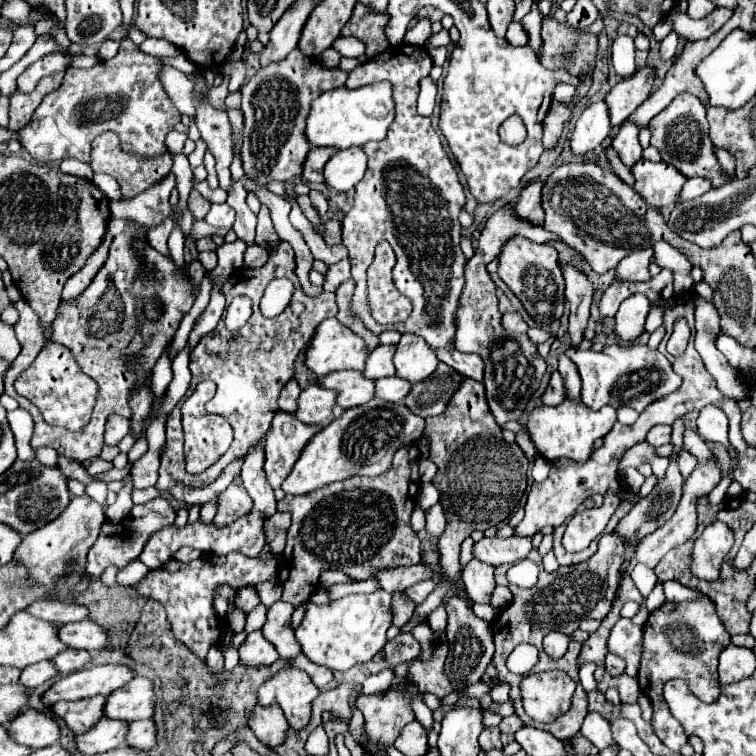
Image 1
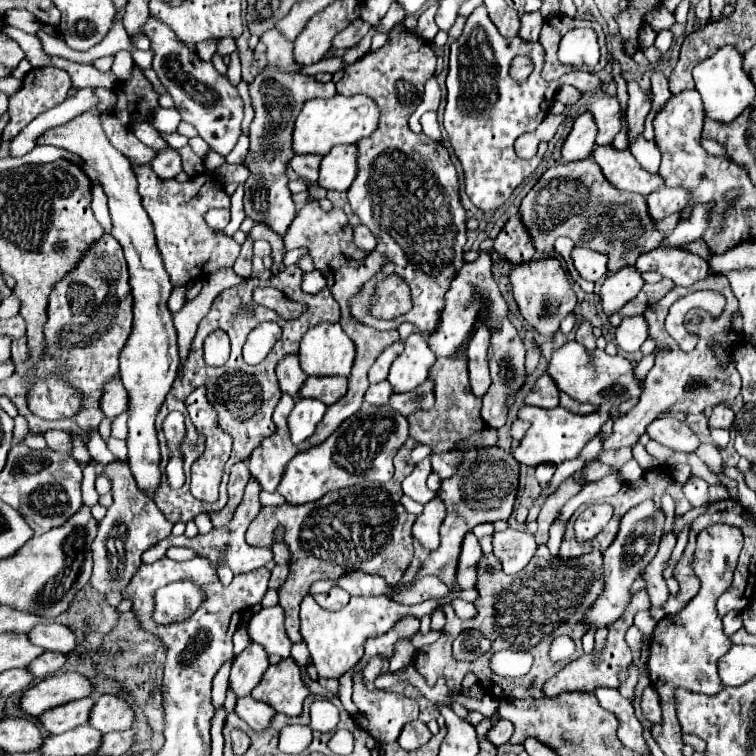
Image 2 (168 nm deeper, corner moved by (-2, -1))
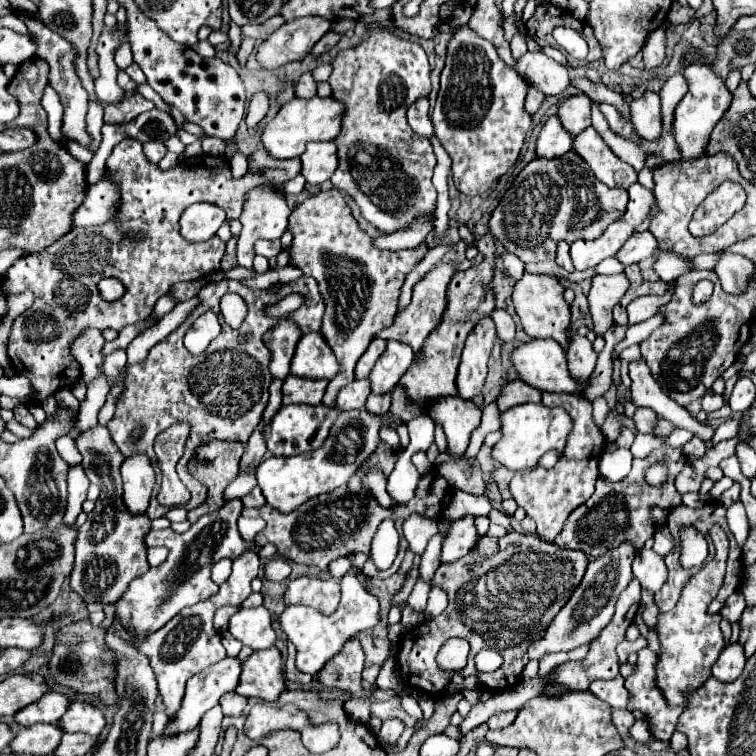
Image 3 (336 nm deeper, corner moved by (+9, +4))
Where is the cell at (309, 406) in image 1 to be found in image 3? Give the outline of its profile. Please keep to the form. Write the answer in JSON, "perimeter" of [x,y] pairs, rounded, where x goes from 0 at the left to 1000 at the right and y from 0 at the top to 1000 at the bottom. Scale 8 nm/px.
{"perimeter":[[[380,536],[361,549],[356,562],[356,578],[353,578],[353,597],[366,604],[382,604],[406,599],[414,594],[422,594],[430,586],[430,578],[435,578],[435,567],[440,565],[446,554],[446,538],[435,541],[430,536]]]}

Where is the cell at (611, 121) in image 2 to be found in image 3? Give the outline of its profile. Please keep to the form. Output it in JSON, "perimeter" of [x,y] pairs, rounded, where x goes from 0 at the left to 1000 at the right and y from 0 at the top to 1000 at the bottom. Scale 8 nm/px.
{"perimeter":[[[774,123],[750,128],[742,142],[737,144],[737,155],[742,157],[742,165],[747,165],[747,171],[755,179],[769,176],[774,168],[782,165],[782,131]]]}

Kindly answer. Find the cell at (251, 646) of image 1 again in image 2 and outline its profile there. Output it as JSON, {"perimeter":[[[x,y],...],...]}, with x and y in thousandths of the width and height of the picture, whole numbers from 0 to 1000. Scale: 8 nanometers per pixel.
{"perimeter":[[[331,849],[328,857],[323,857],[307,878],[307,892],[304,892],[304,910],[312,915],[315,923],[328,921],[333,910],[344,902],[349,894],[349,886],[357,881],[354,876],[354,862],[349,854],[341,849]]]}

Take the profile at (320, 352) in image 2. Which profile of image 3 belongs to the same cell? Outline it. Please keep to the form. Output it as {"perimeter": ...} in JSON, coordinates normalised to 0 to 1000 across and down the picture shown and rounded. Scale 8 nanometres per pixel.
{"perimeter":[[[425,440],[401,443],[393,454],[390,472],[385,475],[385,493],[406,501],[438,504],[448,491],[448,480],[425,446]]]}

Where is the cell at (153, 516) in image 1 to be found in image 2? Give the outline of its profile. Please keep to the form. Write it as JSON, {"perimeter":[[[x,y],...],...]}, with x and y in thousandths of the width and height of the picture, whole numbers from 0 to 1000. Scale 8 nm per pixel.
{"perimeter":[[[167,611],[161,614],[146,614],[140,622],[140,630],[148,635],[148,648],[151,648],[151,664],[143,672],[140,683],[130,693],[130,709],[122,720],[124,730],[124,754],[119,772],[124,780],[132,786],[140,786],[143,780],[164,780],[180,757],[180,751],[188,746],[185,735],[196,725],[201,725],[206,717],[217,714],[228,704],[228,690],[212,677],[212,672],[204,667],[196,653],[190,653],[183,643],[180,635],[172,627],[172,619]]]}

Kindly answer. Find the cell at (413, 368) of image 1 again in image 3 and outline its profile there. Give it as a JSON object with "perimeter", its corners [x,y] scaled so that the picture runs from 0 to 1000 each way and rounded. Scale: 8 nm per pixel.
{"perimeter":[[[515,451],[512,462],[507,464],[507,470],[499,475],[488,504],[491,504],[491,517],[499,522],[515,520],[528,501],[536,496],[536,491],[541,488],[541,483],[546,480],[546,462],[541,462],[541,456],[533,456],[528,451]]]}

